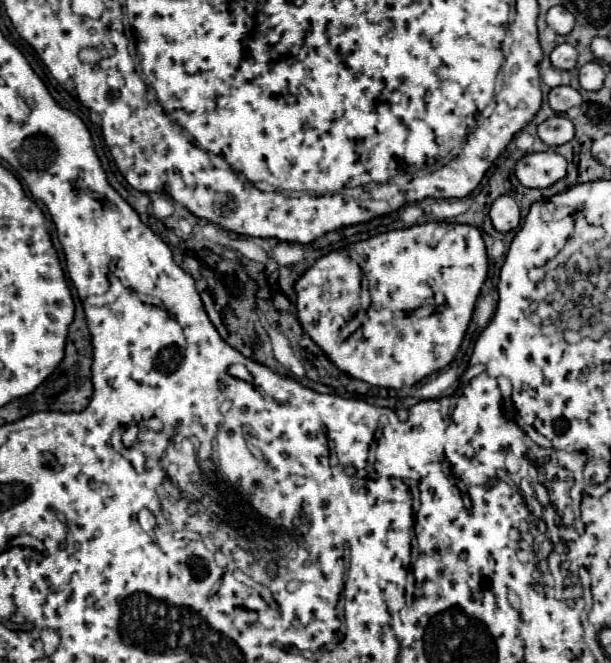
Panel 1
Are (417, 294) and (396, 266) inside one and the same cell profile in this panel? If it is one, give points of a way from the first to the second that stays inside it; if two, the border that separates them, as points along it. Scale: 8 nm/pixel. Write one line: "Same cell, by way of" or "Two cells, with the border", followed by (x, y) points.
Same cell, by way of (403, 279)

